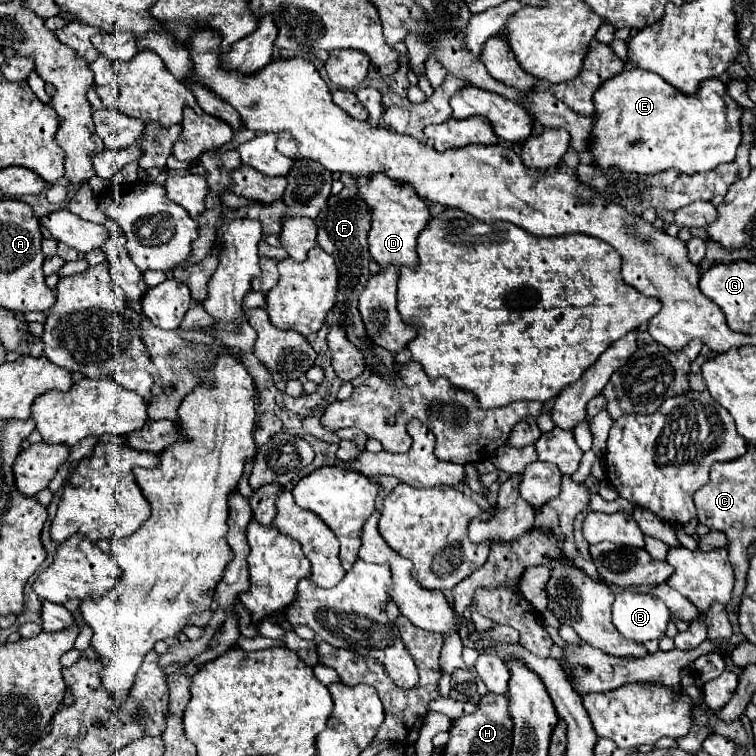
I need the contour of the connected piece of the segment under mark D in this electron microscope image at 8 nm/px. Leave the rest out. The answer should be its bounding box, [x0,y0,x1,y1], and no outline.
[359,174,431,266]

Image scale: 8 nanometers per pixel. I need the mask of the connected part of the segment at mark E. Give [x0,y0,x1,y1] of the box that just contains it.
[589,68,743,174]

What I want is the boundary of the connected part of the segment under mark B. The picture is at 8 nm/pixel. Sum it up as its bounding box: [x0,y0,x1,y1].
[613,590,669,640]

